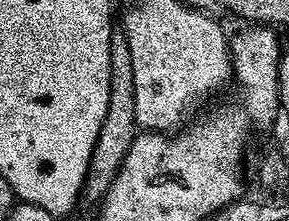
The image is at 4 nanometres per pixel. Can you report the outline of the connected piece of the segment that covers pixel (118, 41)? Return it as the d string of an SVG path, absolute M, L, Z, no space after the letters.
M115 25L111 28L111 56L109 57L109 109L105 109L105 121L101 123L101 133L97 135L97 145L93 145L93 157L89 161L87 179L83 183L84 200L88 199L92 205L102 203L105 193L113 185L121 165L125 161L125 153L129 153L129 145L133 145L137 134L137 101L133 98L135 86L133 85L133 59L129 57L129 45L122 26Z

